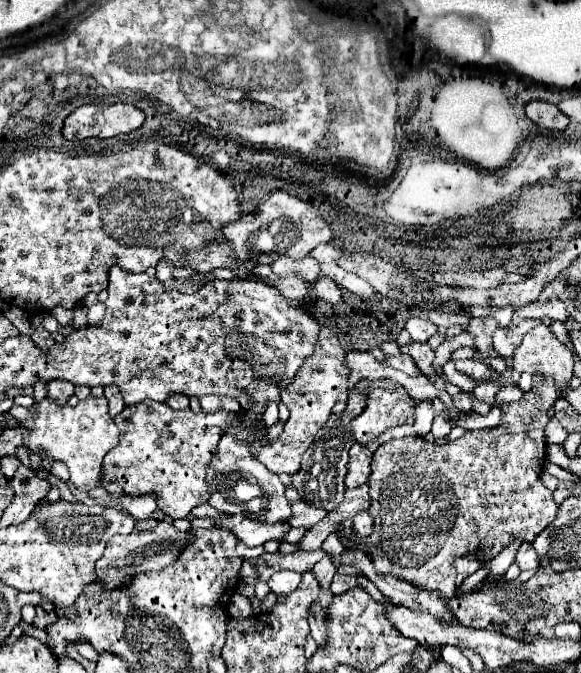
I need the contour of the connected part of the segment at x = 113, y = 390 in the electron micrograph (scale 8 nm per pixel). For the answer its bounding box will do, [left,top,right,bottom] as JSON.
[105,387,125,417]

